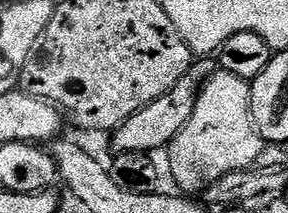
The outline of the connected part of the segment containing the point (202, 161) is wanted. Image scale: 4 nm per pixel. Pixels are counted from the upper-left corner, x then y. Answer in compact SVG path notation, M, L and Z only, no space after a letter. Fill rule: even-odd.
M216 69L204 83L193 116L169 145L171 174L183 192L202 191L227 173L250 170L260 161L265 143L251 115L251 82Z

